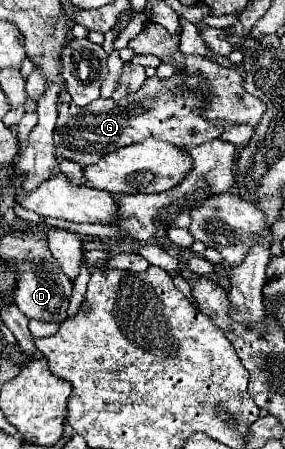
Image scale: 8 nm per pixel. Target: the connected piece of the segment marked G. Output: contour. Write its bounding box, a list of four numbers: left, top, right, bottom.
[56,71,224,167]

